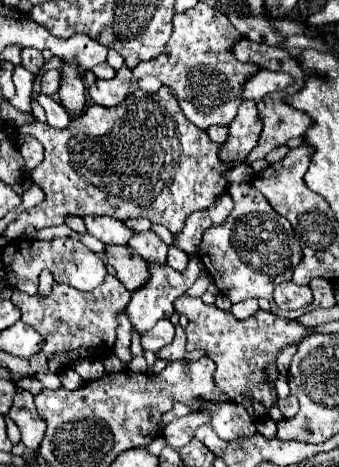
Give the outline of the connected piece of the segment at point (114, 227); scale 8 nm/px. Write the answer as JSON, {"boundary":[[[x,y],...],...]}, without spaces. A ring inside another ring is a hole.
{"boundary":[[[85,215],[83,223],[87,227],[87,233],[97,237],[103,243],[117,243],[127,245],[129,237],[133,235],[131,229],[123,225],[123,221],[115,217],[97,217],[97,215]]]}

